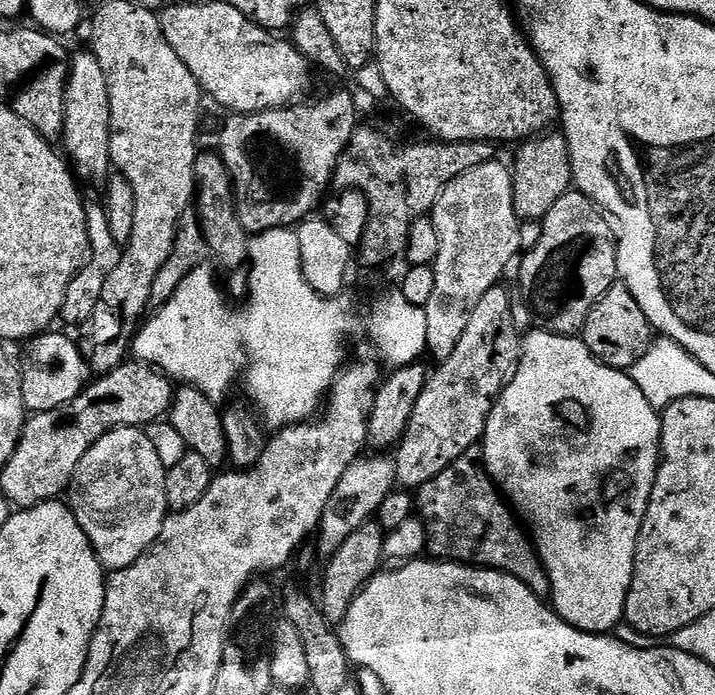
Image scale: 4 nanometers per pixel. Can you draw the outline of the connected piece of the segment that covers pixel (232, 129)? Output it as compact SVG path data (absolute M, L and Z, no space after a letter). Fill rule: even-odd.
M332 92L329 96L322 97L321 100L312 100L309 104L304 103L296 102L287 108L271 108L269 112L236 114L228 118L232 120L226 121L220 128L220 148L218 147L218 155L221 158L221 162L224 163L234 185L234 196L238 201L240 224L244 227L245 232L249 234L270 234L276 228L296 226L305 218L311 217L315 213L312 211L315 208L317 211L318 205L325 199L326 193L329 191L329 189L327 190L328 184L330 188L336 174L336 163L340 161L340 155L344 152L353 133L356 132L358 127L358 121L356 121L356 104L352 101L350 93Z

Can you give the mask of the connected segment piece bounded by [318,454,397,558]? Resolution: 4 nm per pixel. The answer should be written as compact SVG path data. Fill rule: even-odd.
M388 454L368 455L361 455L360 459L348 467L334 494L330 494L330 502L326 502L326 510L322 514L318 529L321 557L333 556L338 546L342 546L342 542L346 542L346 538L350 538L350 534L358 530L358 526L369 523L397 485L395 459Z

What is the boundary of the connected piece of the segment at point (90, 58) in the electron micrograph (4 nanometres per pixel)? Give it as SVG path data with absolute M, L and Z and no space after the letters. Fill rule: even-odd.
M90 50L80 52L71 57L68 77L64 82L64 140L63 155L70 165L71 171L84 180L96 180L99 176L107 177L113 167L112 155L109 152L109 110L108 87L104 81L102 68Z

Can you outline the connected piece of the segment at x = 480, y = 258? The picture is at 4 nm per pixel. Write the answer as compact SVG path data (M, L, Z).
M500 163L474 166L474 170L466 170L466 174L458 174L458 178L454 178L444 187L430 213L434 233L434 259L430 267L434 276L434 286L423 309L426 314L426 342L428 343L426 352L429 357L436 356L437 361L450 358L450 354L454 354L454 346L458 346L462 334L466 334L466 322L470 322L470 314L474 306L478 306L482 294L486 294L503 281L500 279L503 278L508 263L512 259L515 261L521 251L522 221L513 206L512 173L507 163Z

